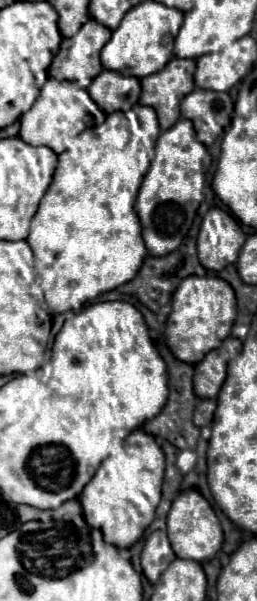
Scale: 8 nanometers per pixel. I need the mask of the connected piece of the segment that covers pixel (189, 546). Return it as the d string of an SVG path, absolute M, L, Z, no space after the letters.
M196 490L180 492L178 498L172 502L172 508L168 512L168 538L178 558L190 558L196 562L210 560L222 548L223 531L218 518L210 504Z

